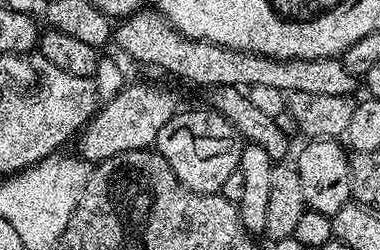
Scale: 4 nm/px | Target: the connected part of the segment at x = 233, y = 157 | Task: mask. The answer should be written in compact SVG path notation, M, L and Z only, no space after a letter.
M204 108L176 112L169 122L165 122L165 126L161 126L161 134L157 134L154 147L165 158L165 162L169 162L173 174L177 174L179 181L190 192L219 194L225 186L225 178L239 171L239 159L245 141L235 125L229 123L220 112Z

